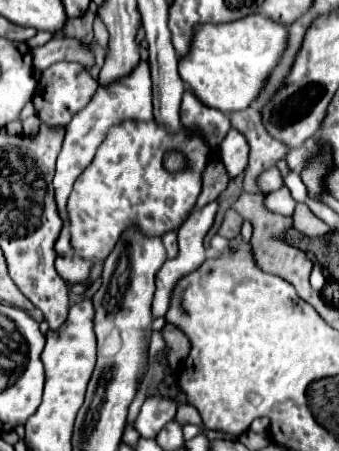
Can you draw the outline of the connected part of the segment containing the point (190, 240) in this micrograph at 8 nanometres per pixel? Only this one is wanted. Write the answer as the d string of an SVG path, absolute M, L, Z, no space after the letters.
M211 201L211 203L207 203L203 209L191 213L191 217L179 227L179 231L177 231L179 255L177 255L175 259L171 259L171 261L165 261L163 267L161 267L159 273L157 273L157 279L155 279L157 289L155 289L155 299L153 299L153 317L161 317L161 315L165 315L165 313L169 311L171 293L173 293L175 285L179 283L179 277L183 277L183 275L187 275L187 273L193 273L193 271L199 269L199 265L203 265L203 261L207 259L203 241L205 241L205 235L207 235L207 231L211 229L211 225L213 225L213 221L215 221L217 207L219 207L219 201Z

